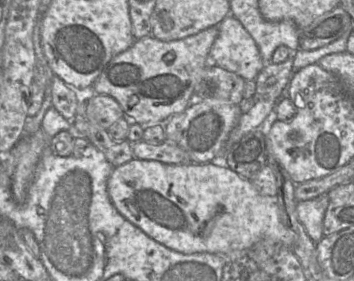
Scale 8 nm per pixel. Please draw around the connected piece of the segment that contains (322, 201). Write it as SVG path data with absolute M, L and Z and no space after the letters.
M328 193L297 202L296 212L298 218L314 243L318 243L324 237L323 220L328 204Z

